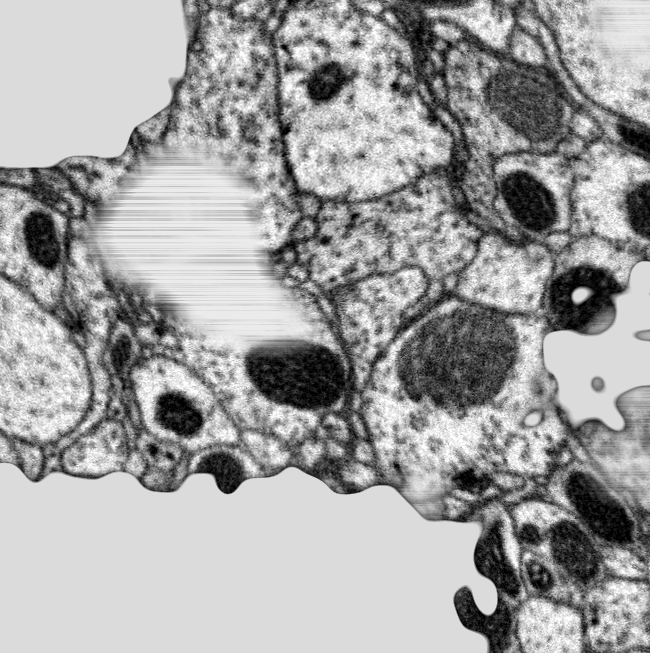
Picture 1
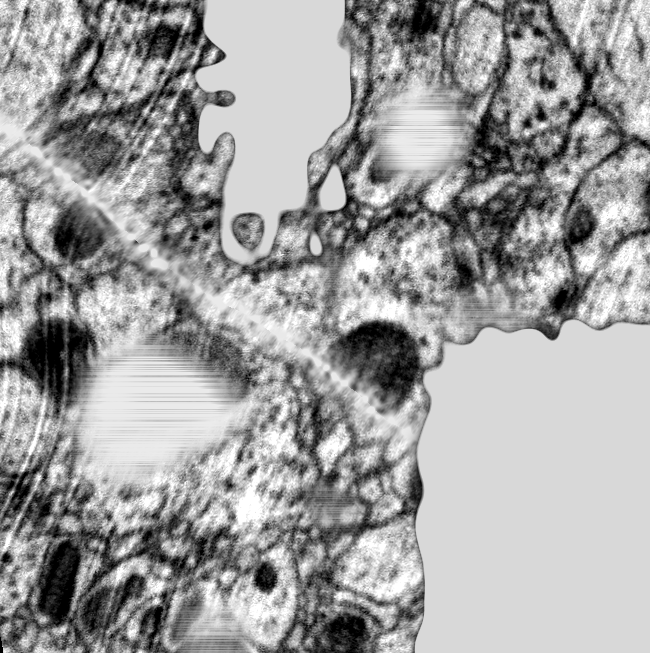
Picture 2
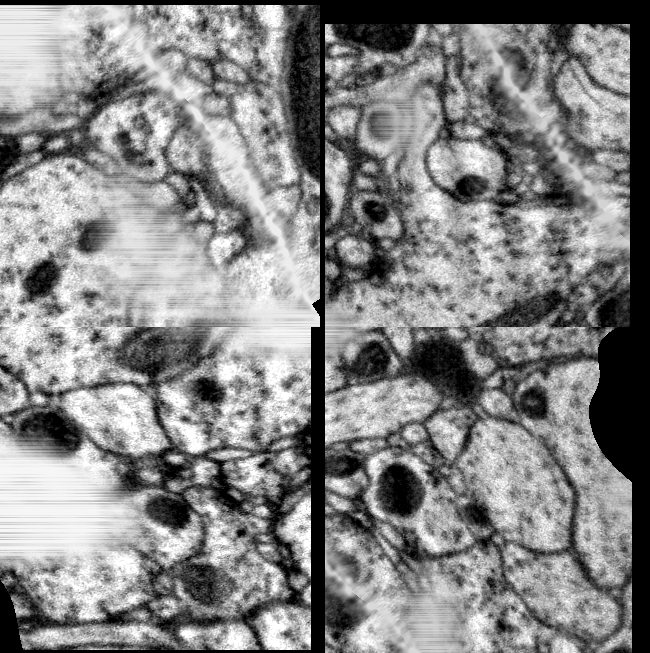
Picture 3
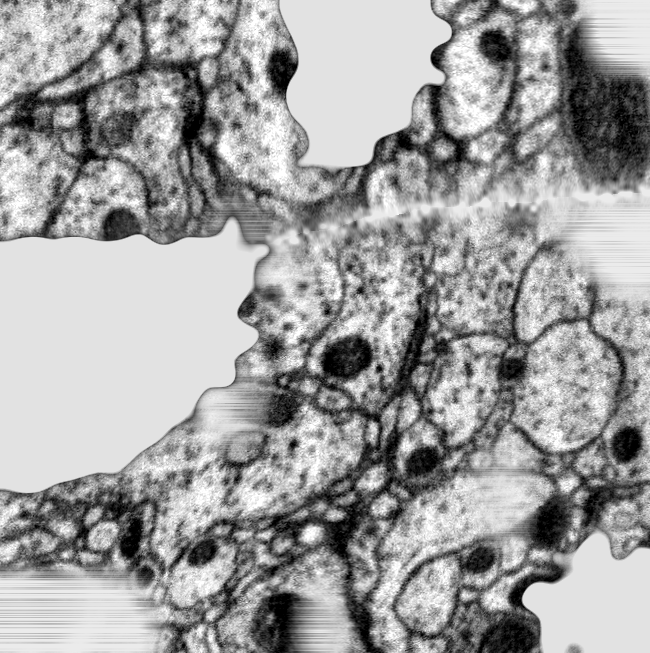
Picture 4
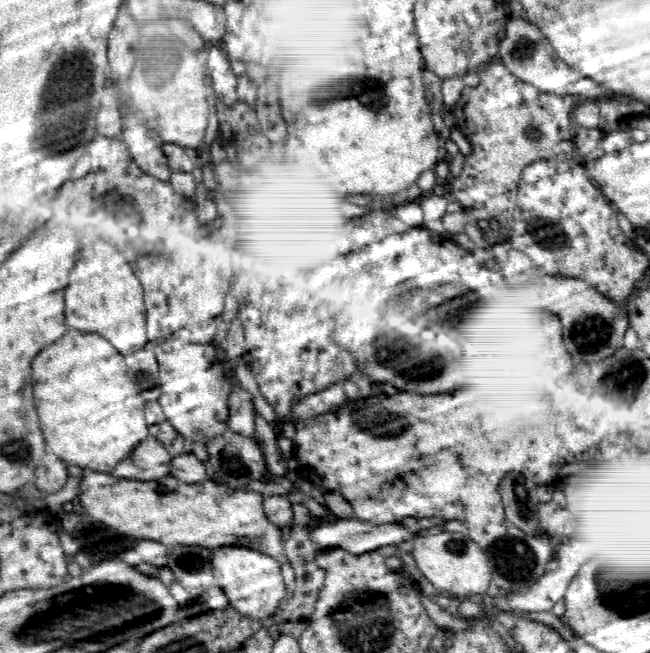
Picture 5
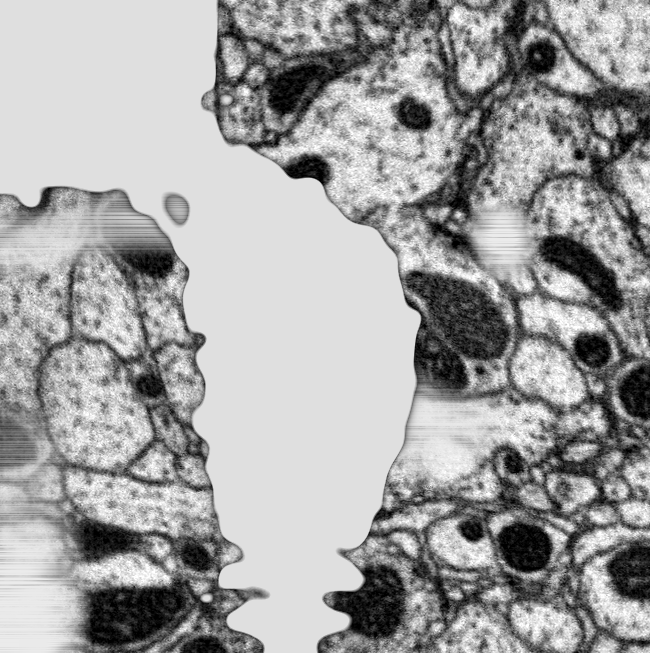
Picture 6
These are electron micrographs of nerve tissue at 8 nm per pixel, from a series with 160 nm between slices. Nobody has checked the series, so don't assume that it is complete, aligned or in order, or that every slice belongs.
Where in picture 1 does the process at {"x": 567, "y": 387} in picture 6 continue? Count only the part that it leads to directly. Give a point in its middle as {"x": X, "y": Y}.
{"x": 514, "y": 276}

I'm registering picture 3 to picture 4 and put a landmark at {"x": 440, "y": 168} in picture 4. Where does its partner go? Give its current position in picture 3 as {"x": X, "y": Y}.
{"x": 177, "y": 116}

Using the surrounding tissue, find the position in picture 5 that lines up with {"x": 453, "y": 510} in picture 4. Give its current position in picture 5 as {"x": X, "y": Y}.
{"x": 206, "y": 516}

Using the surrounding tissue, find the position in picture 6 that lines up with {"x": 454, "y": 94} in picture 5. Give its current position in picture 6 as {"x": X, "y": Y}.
{"x": 479, "y": 99}

